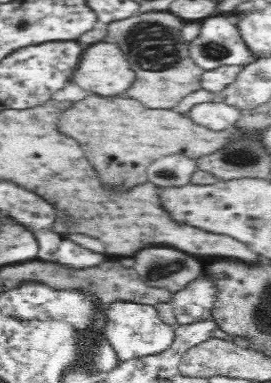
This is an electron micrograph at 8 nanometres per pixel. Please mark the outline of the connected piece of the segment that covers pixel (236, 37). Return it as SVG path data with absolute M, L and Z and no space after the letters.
M225 16L205 18L197 38L193 38L187 48L191 60L204 71L251 62L250 52L246 50L237 27Z

